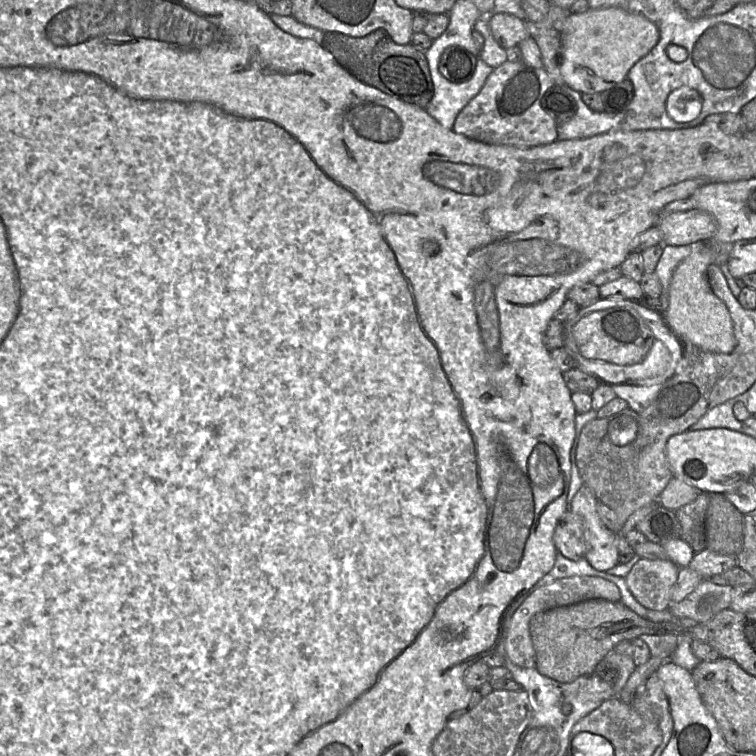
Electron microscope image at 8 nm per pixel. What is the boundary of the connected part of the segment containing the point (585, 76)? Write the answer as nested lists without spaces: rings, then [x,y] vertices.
[[[621,7],[588,8],[579,14],[569,14],[561,31],[560,71],[565,85],[570,89],[584,93],[598,93],[610,88],[614,83],[628,78],[630,69],[644,58],[658,43],[658,27],[642,14],[629,12]]]

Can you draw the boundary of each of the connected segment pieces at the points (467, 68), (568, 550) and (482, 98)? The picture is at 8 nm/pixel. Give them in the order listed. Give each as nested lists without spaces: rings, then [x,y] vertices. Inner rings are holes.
[[[449,46],[441,54],[438,70],[448,81],[461,84],[474,75],[478,58],[459,46]]]
[[[569,509],[558,521],[553,541],[557,552],[570,560],[578,560],[584,557],[584,521]]]
[[[506,61],[494,68],[479,93],[465,105],[455,118],[452,131],[470,139],[497,145],[528,148],[554,142],[558,131],[553,118],[541,107],[541,98],[555,85],[543,67],[533,68],[521,62]]]

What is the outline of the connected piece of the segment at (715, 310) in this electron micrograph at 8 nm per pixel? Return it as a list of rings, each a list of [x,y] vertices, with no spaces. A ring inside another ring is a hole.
[[[710,243],[699,247],[685,258],[675,269],[670,287],[667,307],[664,308],[664,321],[676,338],[683,354],[687,343],[708,352],[729,354],[736,347],[733,322],[724,304],[712,291],[707,270],[712,264]]]

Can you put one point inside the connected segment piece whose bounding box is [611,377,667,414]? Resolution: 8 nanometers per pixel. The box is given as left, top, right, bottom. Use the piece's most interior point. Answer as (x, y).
(639, 395)

